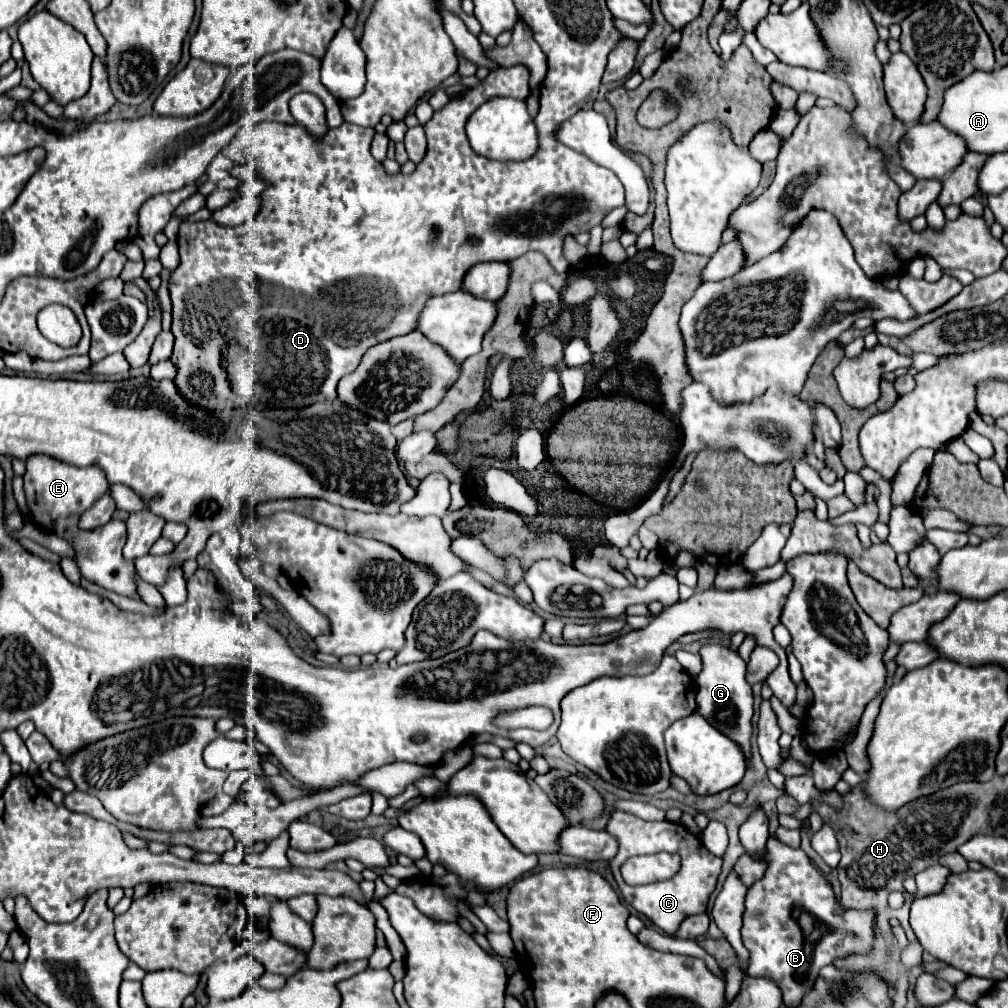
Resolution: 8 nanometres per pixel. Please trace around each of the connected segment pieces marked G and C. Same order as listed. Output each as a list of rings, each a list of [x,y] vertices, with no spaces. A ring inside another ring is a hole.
[[[710,642],[702,644],[700,648],[702,658],[702,670],[698,674],[698,692],[696,692],[696,704],[698,712],[710,720],[720,732],[728,734],[736,744],[742,746],[746,752],[746,758],[750,760],[750,736],[752,736],[752,688],[746,682],[746,662],[738,654],[738,650],[732,650],[728,644],[722,642]]]
[[[614,812],[612,818],[608,820],[606,832],[612,834],[618,840],[618,854],[608,862],[610,870],[614,874],[614,880],[616,880],[618,888],[620,888],[624,900],[636,912],[648,916],[666,934],[676,934],[676,930],[680,928],[680,922],[686,916],[706,912],[708,898],[714,892],[720,870],[722,870],[722,858],[708,852],[706,846],[700,842],[700,838],[694,836],[686,826],[674,824],[674,822],[668,822],[668,820],[664,820],[664,822],[646,822],[646,820],[630,814],[630,812]],[[654,852],[680,854],[682,864],[680,864],[680,870],[676,872],[676,876],[668,878],[668,880],[644,884],[644,886],[628,886],[620,876],[620,866],[630,856],[654,854]]]

